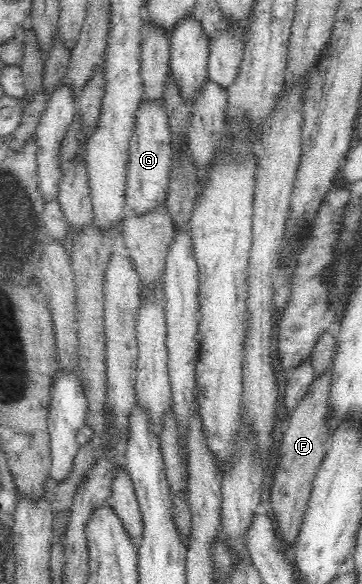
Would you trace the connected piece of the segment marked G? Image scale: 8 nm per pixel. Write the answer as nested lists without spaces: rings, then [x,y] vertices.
[[[143,95],[133,116],[133,129],[129,137],[128,167],[125,183],[125,203],[135,215],[141,215],[165,203],[169,189],[172,153],[172,135],[165,108],[165,100],[149,100]]]

